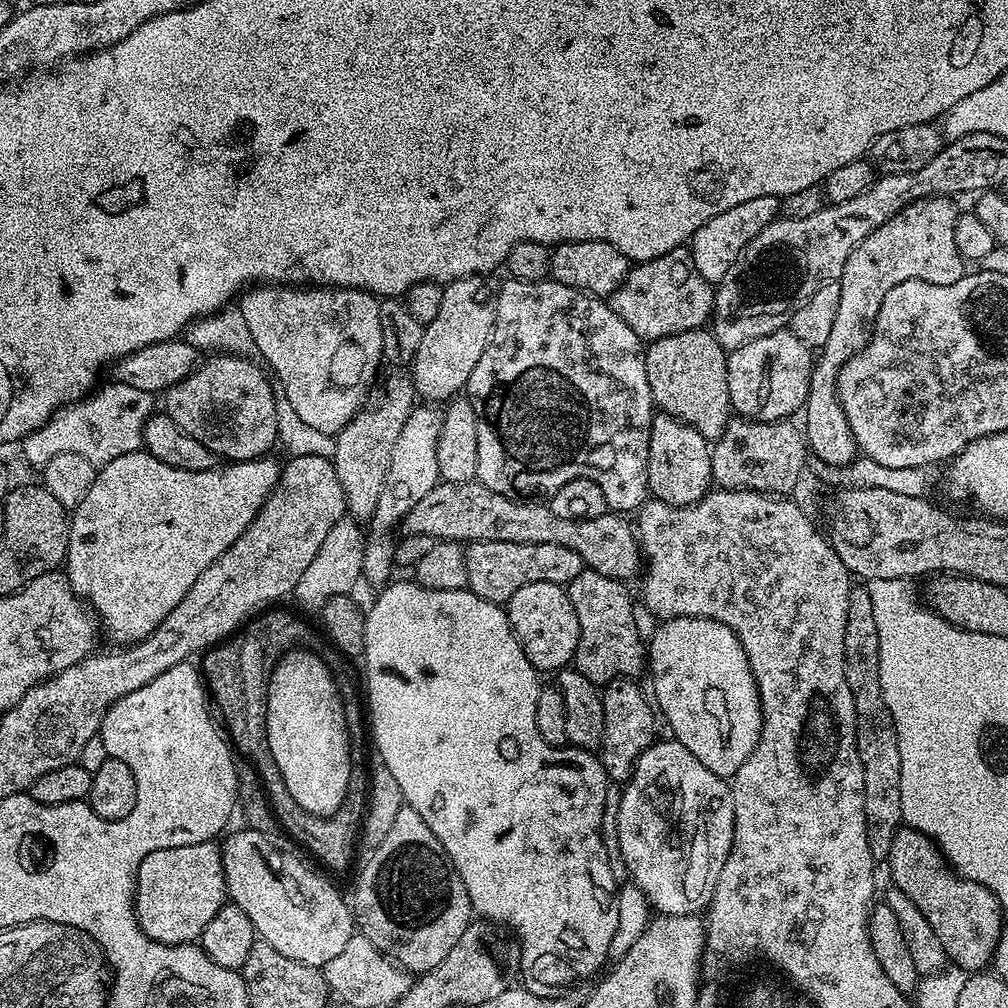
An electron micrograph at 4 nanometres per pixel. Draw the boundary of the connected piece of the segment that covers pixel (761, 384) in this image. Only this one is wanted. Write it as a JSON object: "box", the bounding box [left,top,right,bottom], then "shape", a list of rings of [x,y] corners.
{"box":[728,330,813,422],"shape":[[[790,330],[766,334],[762,338],[754,338],[742,346],[731,349],[728,352],[728,385],[733,413],[737,417],[758,422],[788,420],[795,412],[797,415],[806,402],[808,388],[812,386],[813,361],[813,349],[806,347]]]}

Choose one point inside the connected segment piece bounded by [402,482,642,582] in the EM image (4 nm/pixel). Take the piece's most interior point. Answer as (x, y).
(607, 545)

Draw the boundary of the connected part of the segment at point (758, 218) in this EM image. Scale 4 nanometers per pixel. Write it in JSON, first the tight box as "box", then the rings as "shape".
{"box":[690,196,781,286],"shape":[[[779,196],[750,198],[750,202],[738,202],[738,206],[733,206],[722,214],[714,214],[714,218],[707,220],[690,241],[692,261],[698,274],[702,274],[702,278],[706,278],[713,286],[719,284],[726,270],[736,264],[736,259],[744,252],[745,246],[758,238],[758,234],[762,234],[762,230],[766,230],[766,226],[770,226],[781,215],[780,202]]]}

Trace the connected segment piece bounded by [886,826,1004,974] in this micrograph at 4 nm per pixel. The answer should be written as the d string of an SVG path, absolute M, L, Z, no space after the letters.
M904 826L897 831L886 861L891 883L924 914L943 944L947 959L971 974L987 969L993 958L1004 927L1002 905L986 886L957 876L944 859L936 841Z

